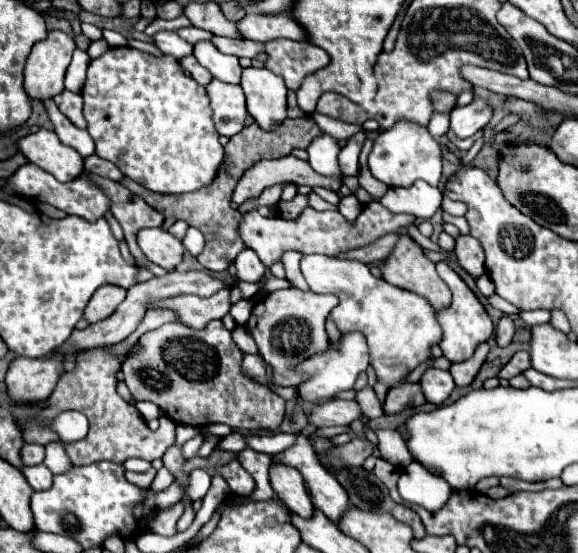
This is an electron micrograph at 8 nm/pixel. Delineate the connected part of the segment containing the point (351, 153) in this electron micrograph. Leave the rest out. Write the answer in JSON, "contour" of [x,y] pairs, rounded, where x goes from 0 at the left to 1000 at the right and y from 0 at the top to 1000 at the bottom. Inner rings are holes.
{"contour":[[[621,237],[614,248],[600,255],[600,262],[587,277],[587,300],[593,318],[619,316],[623,309],[621,280],[631,255],[631,237]]]}

